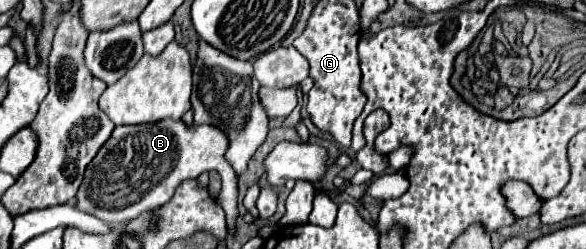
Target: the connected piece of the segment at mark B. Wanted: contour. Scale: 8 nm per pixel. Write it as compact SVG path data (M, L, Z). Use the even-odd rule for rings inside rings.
M163 119L161 123L137 127L115 127L109 141L99 149L85 171L77 193L77 207L109 225L125 223L147 209L167 203L181 181L197 179L203 171L217 171L221 175L222 189L216 203L225 209L227 227L233 231L237 217L237 175L225 159L227 149L229 141L225 135L209 125L197 127L175 119Z

